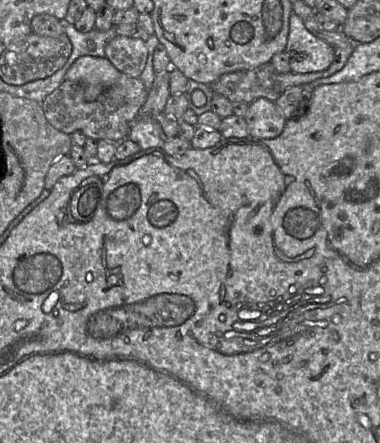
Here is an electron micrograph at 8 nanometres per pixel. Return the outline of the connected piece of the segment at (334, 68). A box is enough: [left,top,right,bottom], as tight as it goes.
[210,44,354,104]

